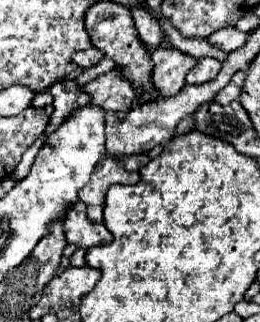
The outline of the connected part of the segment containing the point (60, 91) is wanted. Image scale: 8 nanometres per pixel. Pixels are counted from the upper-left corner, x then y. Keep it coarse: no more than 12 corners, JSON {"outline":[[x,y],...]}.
{"outline":[[75,79],[49,87],[55,113],[45,129],[53,133],[77,107],[91,101]]}

